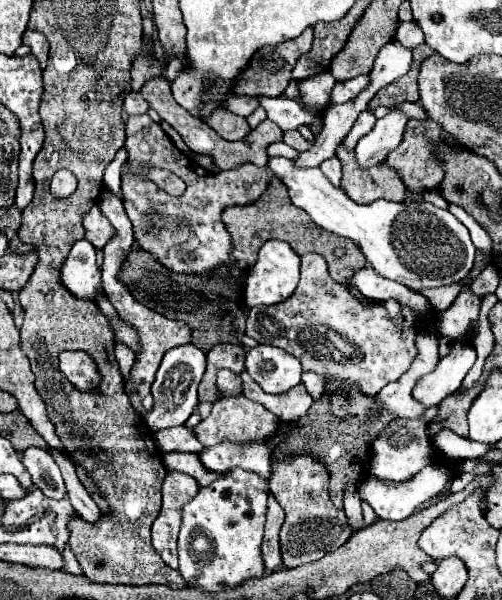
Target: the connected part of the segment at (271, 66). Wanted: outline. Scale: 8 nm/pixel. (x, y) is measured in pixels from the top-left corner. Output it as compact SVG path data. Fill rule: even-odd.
M307 28L299 38L277 44L275 48L261 48L253 56L249 68L237 78L235 92L245 94L245 96L269 96L269 98L281 96L285 92L285 88L289 86L289 82L291 82L291 70L295 68L299 56L307 54L311 50L311 44L313 44L313 28Z

